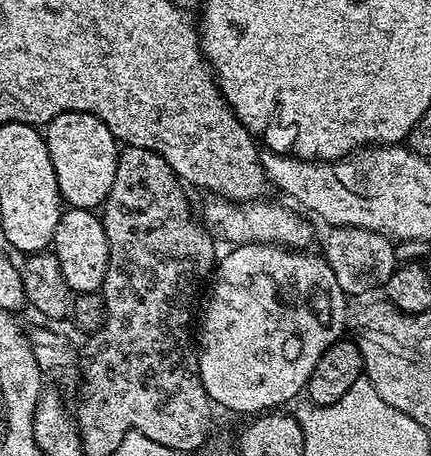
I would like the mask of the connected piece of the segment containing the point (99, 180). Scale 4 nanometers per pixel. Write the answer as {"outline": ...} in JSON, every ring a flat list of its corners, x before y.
{"outline":[[62,112,48,122,46,141,61,199,77,210,103,207,114,184,118,157,118,143,110,128,90,112]]}

